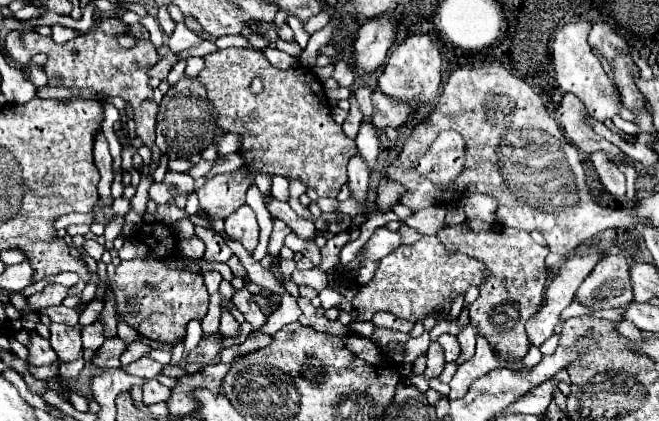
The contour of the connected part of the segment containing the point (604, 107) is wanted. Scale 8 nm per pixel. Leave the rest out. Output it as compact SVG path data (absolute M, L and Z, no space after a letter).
M575 22L575 24L565 24L565 28L561 28L555 36L553 42L553 66L555 66L555 76L559 86L565 92L575 94L587 108L587 112L595 118L595 120L607 120L613 118L615 114L619 114L619 98L617 92L611 84L611 80L607 78L603 66L599 64L597 56L593 54L589 42L587 42L587 34L591 30L591 22Z

